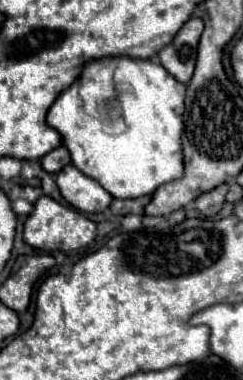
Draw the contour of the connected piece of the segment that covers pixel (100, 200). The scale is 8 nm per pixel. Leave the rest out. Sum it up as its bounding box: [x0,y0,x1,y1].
[56,164,114,214]

